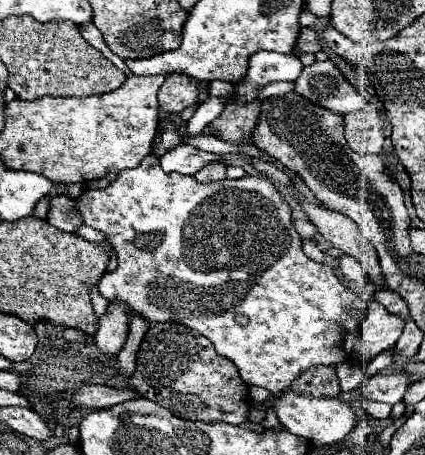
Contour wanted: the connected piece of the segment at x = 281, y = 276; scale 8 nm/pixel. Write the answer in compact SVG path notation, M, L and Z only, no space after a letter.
M154 154L146 156L138 168L132 170L122 170L118 174L118 178L102 190L84 190L78 198L76 198L76 206L84 218L86 226L92 226L100 232L104 232L108 236L108 242L114 246L116 256L118 256L118 268L114 272L106 272L98 284L98 292L108 300L108 302L122 302L128 306L130 314L140 316L142 320L146 320L148 324L160 324L160 322L178 322L184 324L200 334L204 334L216 348L216 352L220 356L230 358L242 380L250 386L262 386L266 390L270 390L272 394L278 394L282 390L286 390L294 378L298 378L300 374L304 374L306 370L314 368L314 366L332 366L336 368L338 364L346 362L348 356L352 356L356 352L356 344L362 338L362 312L368 310L368 304L352 294L350 290L346 290L342 286L342 282L334 276L330 266L322 266L314 260L310 260L304 252L302 252L302 238L294 228L292 216L290 216L290 206L286 204L286 200L282 200L282 194L276 190L276 186L260 176L244 176L240 180L220 180L220 182L208 182L202 184L198 182L194 176L184 176L184 174L166 174L160 164L158 158Z

